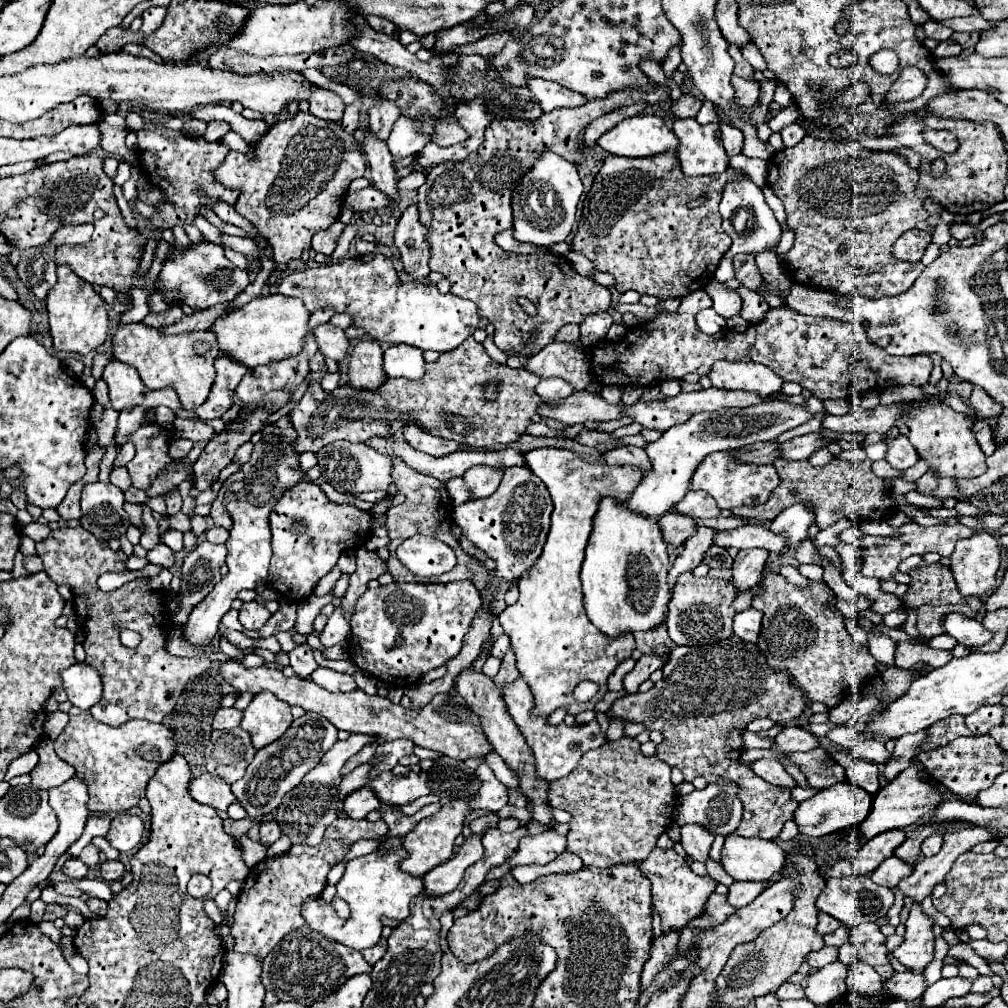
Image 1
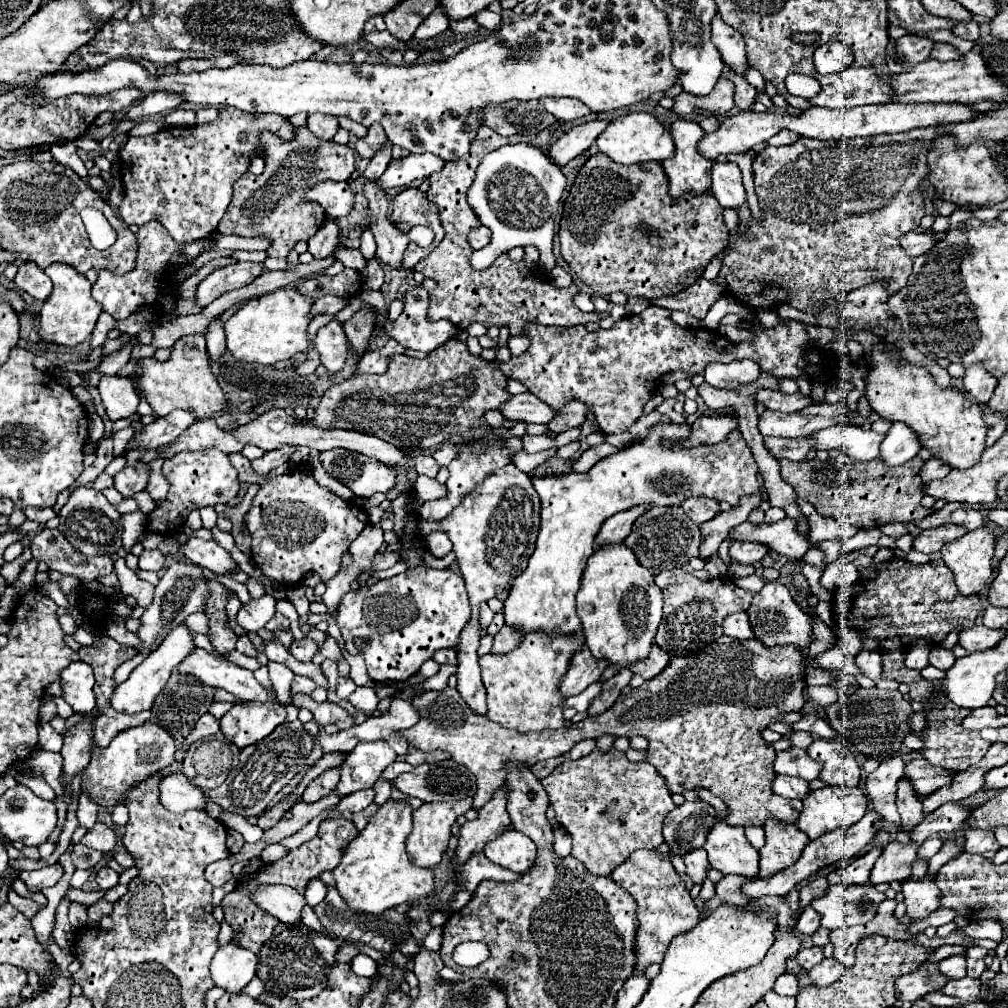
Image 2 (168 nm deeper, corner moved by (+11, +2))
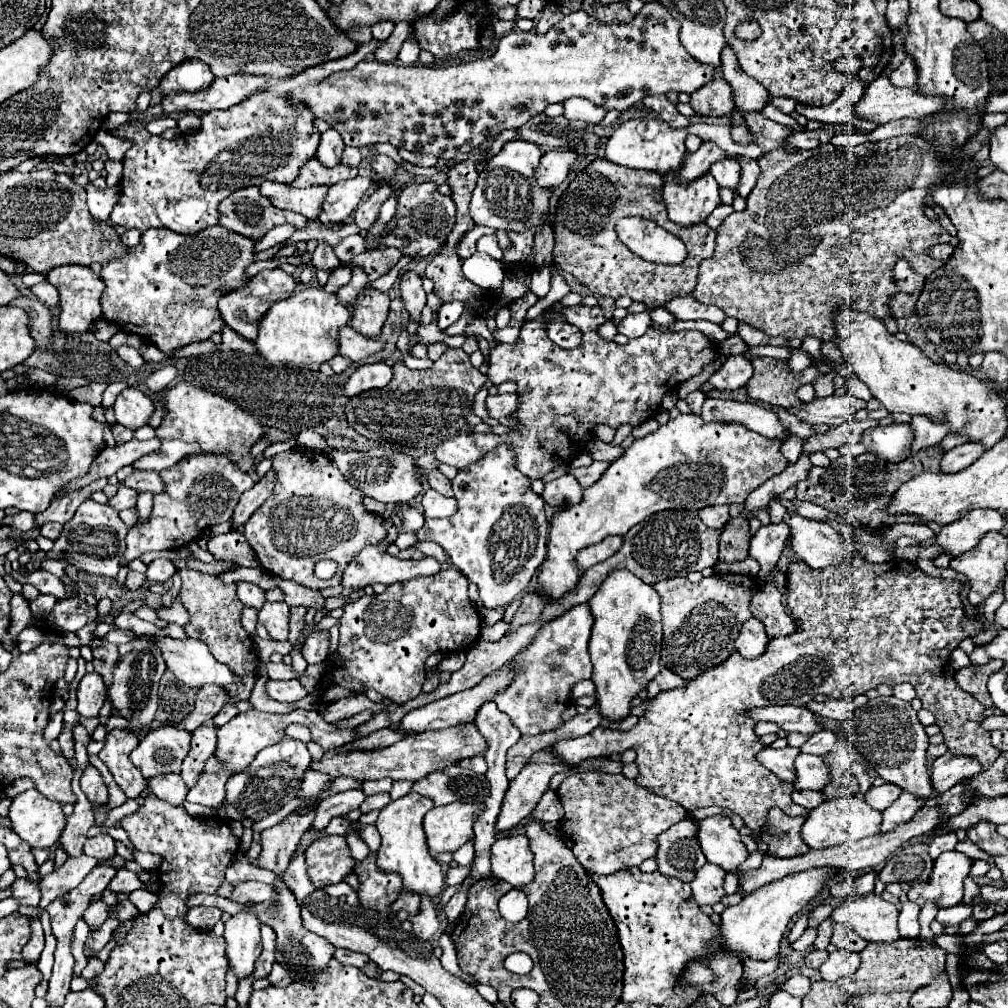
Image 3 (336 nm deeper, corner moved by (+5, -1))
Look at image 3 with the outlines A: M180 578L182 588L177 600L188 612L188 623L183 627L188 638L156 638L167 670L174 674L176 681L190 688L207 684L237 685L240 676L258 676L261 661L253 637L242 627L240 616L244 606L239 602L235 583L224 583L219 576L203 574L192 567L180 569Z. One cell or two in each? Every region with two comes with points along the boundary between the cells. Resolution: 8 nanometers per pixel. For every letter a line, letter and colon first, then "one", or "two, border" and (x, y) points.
A: two, border (188, 638), (199, 639), (215, 659), (224, 664), (238, 677)

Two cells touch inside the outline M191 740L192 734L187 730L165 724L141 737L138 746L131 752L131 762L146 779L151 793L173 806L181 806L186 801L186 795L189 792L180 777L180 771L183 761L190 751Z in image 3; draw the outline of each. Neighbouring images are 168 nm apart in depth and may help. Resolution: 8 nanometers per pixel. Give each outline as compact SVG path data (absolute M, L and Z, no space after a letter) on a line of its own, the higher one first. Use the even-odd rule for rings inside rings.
M162 725L139 739L138 746L131 752L131 762L140 770L144 779L164 774L179 774L184 759L191 748L192 734L180 727Z
M164 774L147 778L148 788L155 797L165 800L173 806L181 806L189 792L179 774Z

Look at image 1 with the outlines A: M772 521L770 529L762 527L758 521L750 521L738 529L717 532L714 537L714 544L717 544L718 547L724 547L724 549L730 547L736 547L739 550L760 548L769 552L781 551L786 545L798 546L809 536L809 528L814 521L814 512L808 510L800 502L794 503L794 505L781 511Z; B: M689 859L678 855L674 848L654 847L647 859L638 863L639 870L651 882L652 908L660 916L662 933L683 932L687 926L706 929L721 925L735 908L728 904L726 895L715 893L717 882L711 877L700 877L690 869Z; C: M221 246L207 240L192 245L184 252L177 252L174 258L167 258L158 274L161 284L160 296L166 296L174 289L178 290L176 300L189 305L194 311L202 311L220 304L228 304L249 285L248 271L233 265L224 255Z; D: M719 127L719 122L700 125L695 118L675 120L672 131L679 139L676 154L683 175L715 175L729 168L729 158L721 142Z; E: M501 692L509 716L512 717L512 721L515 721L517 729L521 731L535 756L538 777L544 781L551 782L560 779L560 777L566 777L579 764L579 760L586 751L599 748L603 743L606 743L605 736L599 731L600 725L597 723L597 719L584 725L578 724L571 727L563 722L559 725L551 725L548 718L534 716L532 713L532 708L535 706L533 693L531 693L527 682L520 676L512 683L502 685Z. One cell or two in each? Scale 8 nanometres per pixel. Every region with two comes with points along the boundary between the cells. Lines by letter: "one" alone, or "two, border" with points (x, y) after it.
A: two, border (770, 527), (773, 532), (782, 533), (787, 538), (788, 544)
B: two, border (714, 892), (706, 900), (703, 911), (689, 923), (690, 925)
C: one
D: one
E: one

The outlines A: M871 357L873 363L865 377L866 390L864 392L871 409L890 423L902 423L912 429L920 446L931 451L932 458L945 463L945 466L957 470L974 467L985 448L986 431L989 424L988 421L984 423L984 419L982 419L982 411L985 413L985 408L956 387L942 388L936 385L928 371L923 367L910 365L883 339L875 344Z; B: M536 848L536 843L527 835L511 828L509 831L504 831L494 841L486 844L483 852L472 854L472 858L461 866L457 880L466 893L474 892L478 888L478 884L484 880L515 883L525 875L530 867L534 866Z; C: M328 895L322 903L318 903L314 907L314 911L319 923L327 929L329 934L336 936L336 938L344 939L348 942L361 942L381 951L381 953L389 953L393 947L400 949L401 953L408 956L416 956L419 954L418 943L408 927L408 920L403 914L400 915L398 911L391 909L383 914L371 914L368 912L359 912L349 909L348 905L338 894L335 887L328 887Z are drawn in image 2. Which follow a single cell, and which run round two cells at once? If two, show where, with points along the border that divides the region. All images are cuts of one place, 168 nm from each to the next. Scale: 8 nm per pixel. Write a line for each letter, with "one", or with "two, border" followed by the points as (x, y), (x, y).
A: one
B: two, border (483, 852), (493, 862), (510, 870), (524, 873)
C: one

